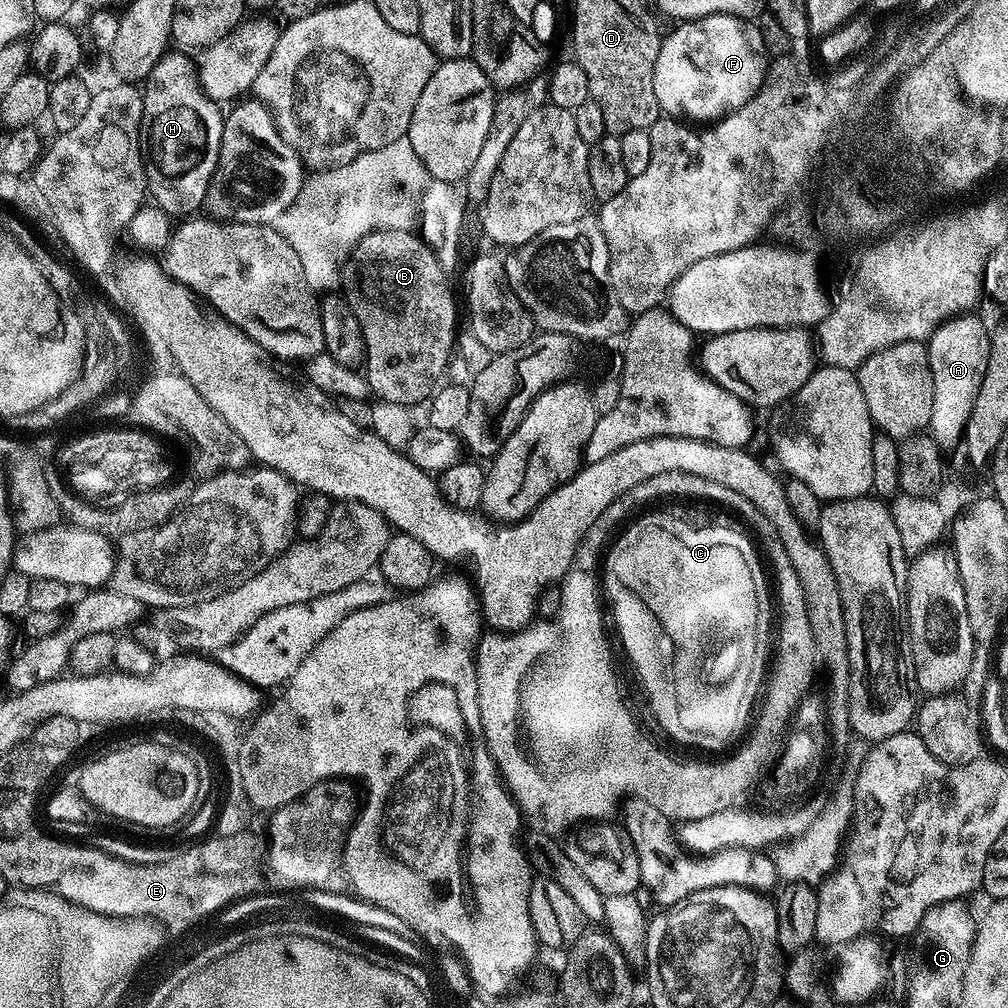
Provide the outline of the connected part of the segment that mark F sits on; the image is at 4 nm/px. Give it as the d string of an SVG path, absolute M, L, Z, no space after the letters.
M704 16L701 20L677 23L676 29L661 39L658 58L654 62L654 98L658 98L661 113L689 121L715 122L730 112L730 106L737 109L754 98L764 81L766 60L761 49L752 45L744 24L743 19L734 16Z

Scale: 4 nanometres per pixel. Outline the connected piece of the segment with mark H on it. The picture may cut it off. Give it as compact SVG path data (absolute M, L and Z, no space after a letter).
M180 50L169 51L158 61L148 79L142 84L144 105L140 119L140 154L144 157L147 195L151 203L173 218L188 218L203 209L204 199L218 162L225 118L221 105L204 93L197 65L193 57L191 60L188 56L191 55Z

